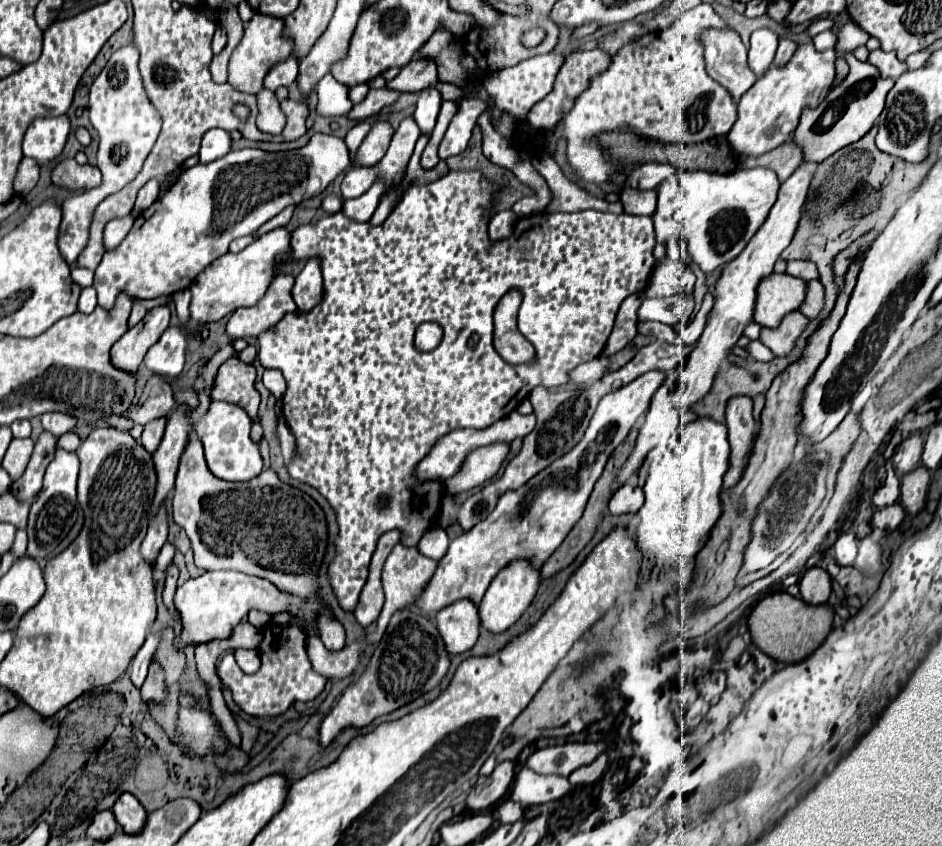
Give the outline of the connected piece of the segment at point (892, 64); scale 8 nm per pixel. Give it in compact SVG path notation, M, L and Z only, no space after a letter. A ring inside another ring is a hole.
M881 48L871 52L869 62L881 70L883 78L899 78L901 74L907 72L907 64L905 64L903 60L899 60L897 54L893 54L893 52L883 52Z

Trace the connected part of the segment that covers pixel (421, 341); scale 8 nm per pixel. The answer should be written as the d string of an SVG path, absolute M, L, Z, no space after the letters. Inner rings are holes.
M421 324L415 332L415 348L417 350L433 350L443 338L443 328L439 324Z

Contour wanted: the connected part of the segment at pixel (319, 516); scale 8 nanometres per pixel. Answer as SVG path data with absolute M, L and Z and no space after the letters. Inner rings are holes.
M195 432L189 434L185 452L179 462L175 492L173 492L173 520L185 530L195 552L195 566L201 570L237 570L249 576L265 578L279 590L299 596L317 596L315 578L327 546L327 522L323 510L315 500L301 490L285 484L269 468L247 482L223 482L215 478L205 464L203 446Z

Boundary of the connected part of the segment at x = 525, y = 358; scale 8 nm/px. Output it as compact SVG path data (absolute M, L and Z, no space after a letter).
M507 292L499 306L495 308L495 330L493 330L493 348L509 364L529 362L535 358L533 346L517 330L517 310L519 310L519 292Z

